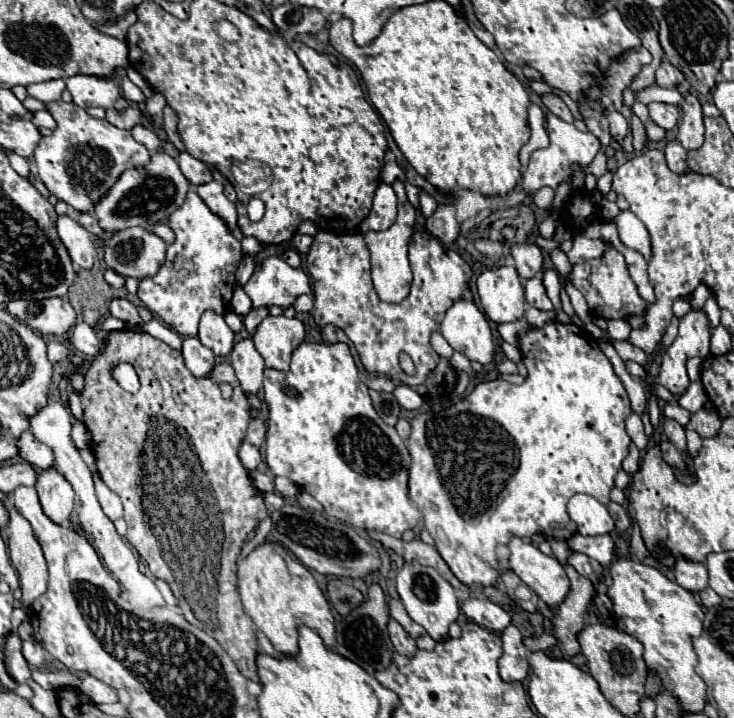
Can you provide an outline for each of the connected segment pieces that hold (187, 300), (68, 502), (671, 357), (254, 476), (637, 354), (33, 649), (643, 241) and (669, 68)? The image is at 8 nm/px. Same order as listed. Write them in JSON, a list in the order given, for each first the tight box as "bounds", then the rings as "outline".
[{"bounds":[136,191,242,337],"outline":[[[188,191],[184,205],[170,215],[168,225],[176,233],[176,241],[168,247],[166,263],[154,277],[140,281],[136,295],[174,331],[190,337],[198,333],[198,324],[206,309],[220,315],[230,309],[235,273],[242,261],[242,245],[234,239],[226,221],[212,213],[196,191]]]},{"bounds":[36,467,74,525],"outline":[[[56,467],[38,473],[36,491],[44,513],[58,525],[66,523],[74,505],[74,489]]]},{"bounds":[647,311,710,395],"outline":[[[688,311],[680,319],[680,331],[676,341],[668,347],[660,373],[656,377],[647,377],[647,384],[656,387],[664,385],[674,395],[682,395],[690,379],[686,375],[686,359],[688,357],[706,357],[710,351],[710,321],[704,311]]]},{"bounds":[250,470,274,492],"outline":[[[254,470],[250,473],[250,479],[261,491],[274,492],[273,481],[265,473]]]},{"bounds":[614,341,646,365],"outline":[[[614,341],[614,347],[616,347],[618,355],[620,355],[624,361],[630,359],[630,361],[636,361],[636,363],[640,363],[640,365],[646,363],[646,353],[644,353],[642,349],[638,349],[636,345],[632,345],[630,341]]]},{"bounds":[24,641,46,667],"outline":[[[24,641],[24,657],[30,663],[30,667],[44,667],[46,665],[46,651],[36,641]]]},{"bounds":[616,209,652,261],"outline":[[[628,209],[628,211],[620,211],[620,215],[616,217],[616,225],[618,225],[620,241],[626,247],[638,251],[648,261],[652,257],[652,243],[644,223]]]},{"bounds":[656,61,686,89],"outline":[[[664,61],[656,71],[656,83],[660,87],[672,89],[672,87],[678,87],[682,81],[686,81],[686,75],[680,69],[676,69],[672,63]]]}]

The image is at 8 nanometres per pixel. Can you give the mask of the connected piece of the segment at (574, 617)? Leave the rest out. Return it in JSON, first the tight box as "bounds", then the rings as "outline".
{"bounds":[540,563,594,657],"outline":[[[564,563],[564,569],[568,573],[568,579],[572,583],[568,597],[558,605],[558,617],[550,613],[550,609],[544,609],[544,603],[540,601],[540,611],[546,617],[554,619],[554,635],[558,639],[558,649],[550,653],[552,657],[564,657],[564,655],[576,655],[580,651],[578,645],[578,633],[584,627],[584,613],[588,609],[588,603],[592,601],[594,587],[588,577],[582,577],[576,573],[570,565]]]}

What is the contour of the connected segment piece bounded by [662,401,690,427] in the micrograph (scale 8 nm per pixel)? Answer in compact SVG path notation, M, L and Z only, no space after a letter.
M676 401L666 403L666 407L662 409L662 415L664 415L666 419L674 419L674 421L678 421L682 427L686 427L688 421L690 421L690 413L688 413L686 409L682 409Z

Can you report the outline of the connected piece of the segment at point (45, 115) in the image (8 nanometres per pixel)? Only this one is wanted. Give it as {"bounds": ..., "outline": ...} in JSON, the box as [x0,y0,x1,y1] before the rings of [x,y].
{"bounds":[32,111,56,129],"outline":[[[34,111],[32,113],[32,123],[38,125],[38,127],[48,127],[48,129],[56,127],[56,121],[52,119],[52,115],[48,111]]]}

